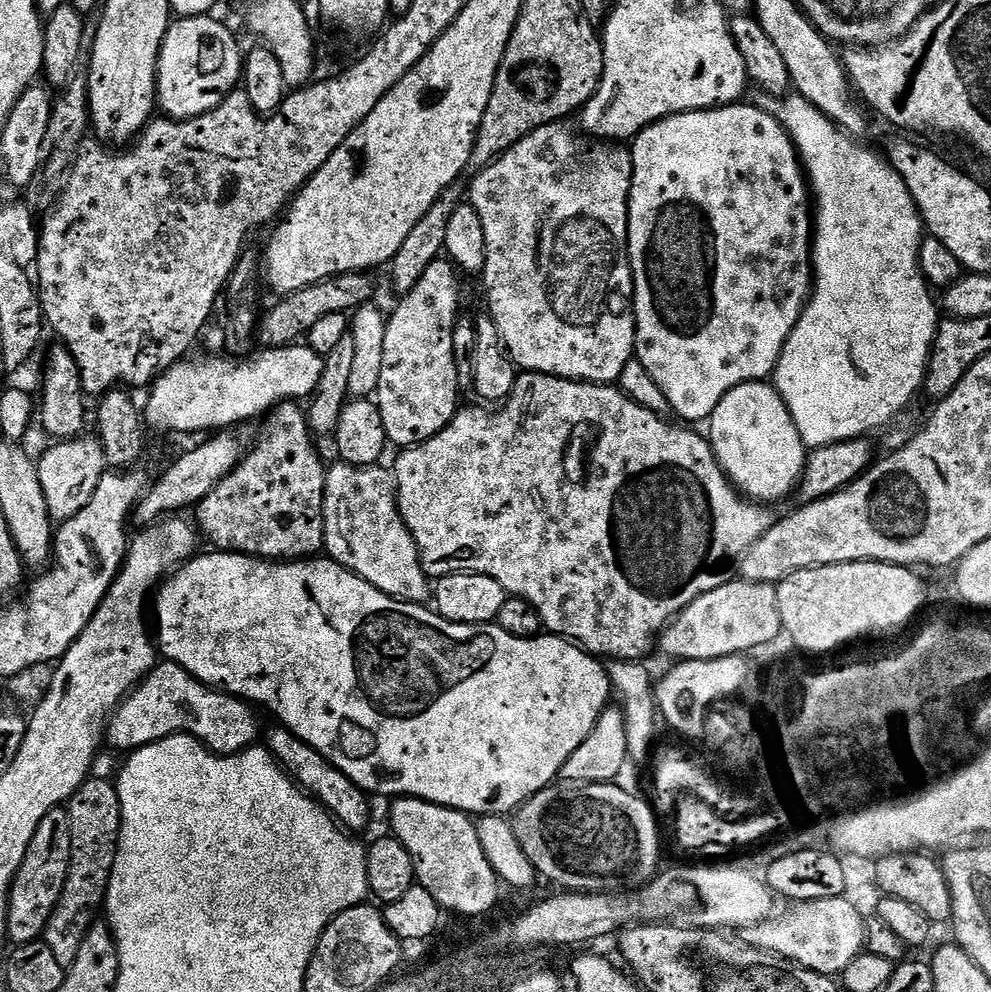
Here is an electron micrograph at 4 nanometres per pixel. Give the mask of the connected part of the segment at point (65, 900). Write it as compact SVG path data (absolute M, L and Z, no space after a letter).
M89 778L73 794L66 807L72 835L70 870L66 886L62 890L62 898L58 898L58 906L54 906L54 914L50 914L50 922L42 937L43 944L50 946L58 966L65 970L71 968L78 958L78 946L82 946L86 930L90 930L90 926L97 923L96 911L99 908L101 911L108 894L116 847L120 841L120 799L111 779Z

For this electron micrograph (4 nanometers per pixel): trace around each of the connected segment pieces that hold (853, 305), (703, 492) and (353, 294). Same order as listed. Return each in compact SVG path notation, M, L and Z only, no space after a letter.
M805 96L761 97L759 107L777 117L792 137L814 197L812 294L778 358L774 387L786 402L805 449L825 448L886 427L915 398L916 392L918 396L942 316L920 268L920 246L926 239L924 221L899 172L881 153L880 157L863 148Z
M521 371L514 382L514 390L512 395L504 401L503 405L493 410L488 406L479 406L480 408L464 408L461 407L456 413L456 417L447 424L438 434L434 434L434 438L430 438L426 442L417 444L415 448L406 448L399 453L400 457L396 460L396 468L394 467L394 475L396 477L396 500L400 504L400 513L410 530L414 542L420 551L420 561L424 567L424 573L430 578L439 578L441 576L452 576L455 572L473 572L474 574L482 574L497 580L500 585L508 591L509 596L517 596L526 602L530 602L530 606L534 606L534 610L538 610L538 614L542 618L545 629L551 635L562 636L565 640L573 641L580 645L581 648L587 650L591 655L597 658L607 658L608 660L635 660L643 661L644 655L651 648L655 649L658 644L658 637L669 623L676 619L676 615L686 606L690 606L690 602L694 602L694 598L698 598L702 594L706 594L710 590L718 590L718 586L729 584L734 578L734 565L739 561L741 556L746 555L750 550L750 546L754 546L754 542L758 542L758 538L762 538L762 534L766 534L766 530L770 530L770 526L774 522L774 516L767 512L767 507L761 506L756 502L749 502L737 489L734 487L731 480L721 468L719 461L716 460L716 455L712 449L711 443L703 435L699 436L696 432L691 432L691 427L681 426L679 423L671 424L661 413L651 412L646 406L642 406L638 402L630 399L625 392L620 391L619 387L611 384L586 384L578 380L564 380L560 376L551 376L550 374L542 374L541 372L526 372Z
M341 272L339 276L332 276L328 280L320 280L309 288L302 289L292 296L283 297L268 314L263 315L258 332L264 342L264 348L282 348L286 344L299 341L308 334L316 322L330 314L352 314L363 304L373 303L372 295L376 292L376 284L371 280L368 272Z

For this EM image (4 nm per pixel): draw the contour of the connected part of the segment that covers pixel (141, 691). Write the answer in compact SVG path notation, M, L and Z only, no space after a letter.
M171 662L157 663L152 669L152 673L144 677L123 700L120 701L115 712L112 713L106 724L106 740L116 748L128 748L135 750L153 744L156 740L161 740L167 736L178 736L187 734L195 740L205 744L210 751L217 756L235 756L237 752L243 752L246 748L251 748L261 739L262 728L256 721L257 709L247 700L241 700L239 696L229 696L226 692L221 692L214 688L209 688L192 677L182 666Z

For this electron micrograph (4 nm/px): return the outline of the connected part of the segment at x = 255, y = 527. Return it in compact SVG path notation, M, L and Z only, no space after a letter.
M283 402L267 413L264 437L245 451L240 465L230 473L206 498L200 501L194 512L199 531L220 550L239 552L245 556L271 558L273 561L291 562L312 558L324 548L324 477L326 464L316 453L317 441L308 427L305 409L296 402Z

